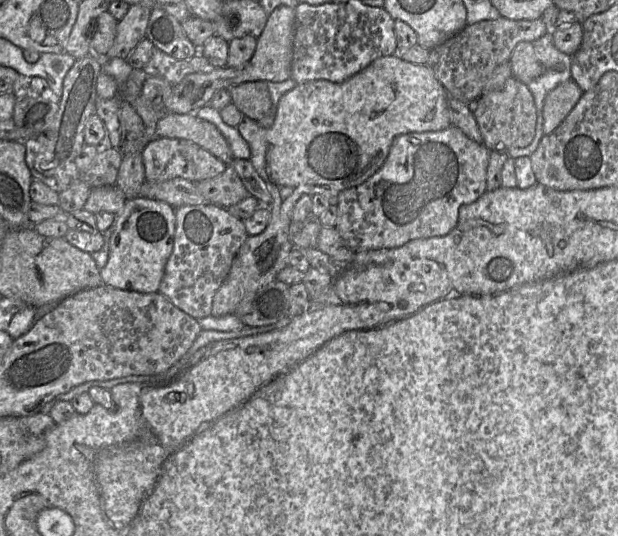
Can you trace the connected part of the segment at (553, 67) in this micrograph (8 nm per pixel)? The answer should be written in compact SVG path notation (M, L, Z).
M547 32L535 41L534 49L538 60L544 67L544 74L528 84L537 109L536 130L532 142L527 147L508 151L508 158L514 160L520 157L531 157L536 151L545 135L543 131L543 107L546 96L558 85L571 79L572 56L559 51L554 46L552 32Z

